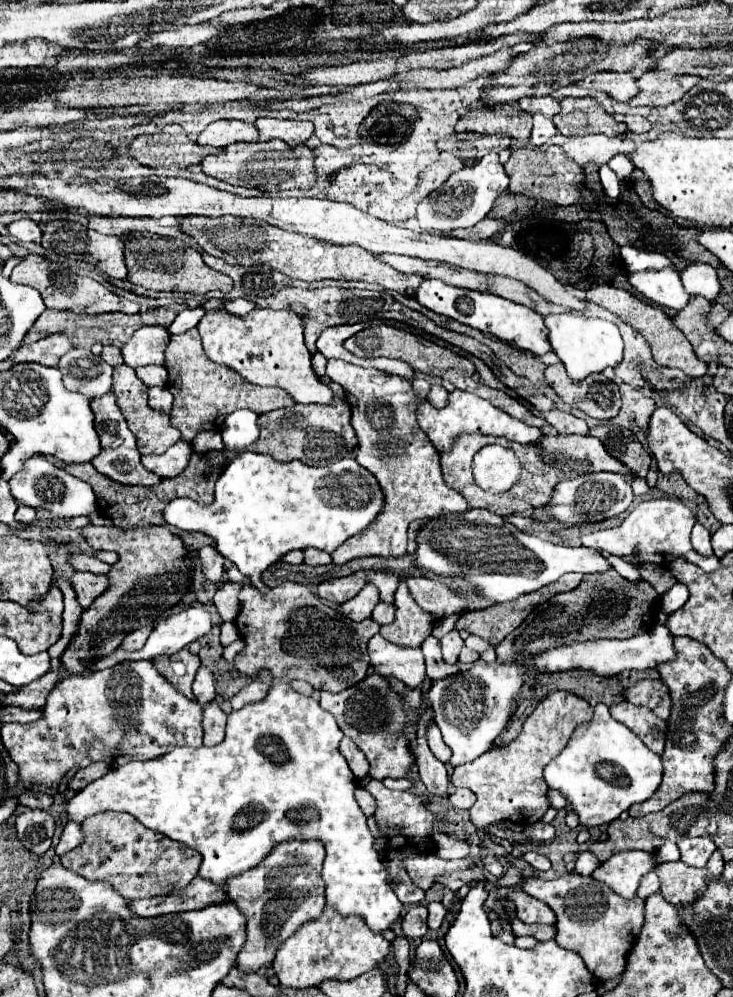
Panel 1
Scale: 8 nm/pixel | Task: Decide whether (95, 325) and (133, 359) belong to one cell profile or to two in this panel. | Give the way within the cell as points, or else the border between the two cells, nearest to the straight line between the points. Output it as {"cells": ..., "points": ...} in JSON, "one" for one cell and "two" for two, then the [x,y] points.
{"cells":"two","points":[[124,343],[127,342],[127,340],[129,340],[129,338],[131,338],[131,336],[139,328],[142,328],[143,326],[157,325],[169,329]]}

